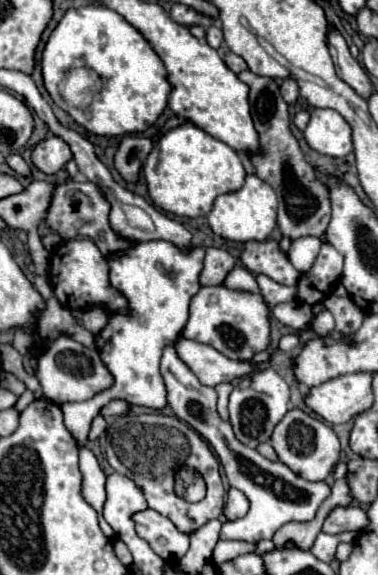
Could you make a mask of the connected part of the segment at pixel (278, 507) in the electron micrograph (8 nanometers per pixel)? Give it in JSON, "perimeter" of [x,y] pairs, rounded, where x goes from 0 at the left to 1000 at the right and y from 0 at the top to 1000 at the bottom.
{"perimeter":[[[439,602],[423,630],[423,647],[444,678],[444,706],[455,717],[487,730],[497,741],[508,741],[571,786],[582,797],[603,842],[614,849],[630,849],[646,856],[646,863],[661,870],[661,887],[646,901],[630,901],[619,908],[593,908],[582,939],[651,939],[651,943],[683,943],[693,936],[720,936],[735,918],[746,918],[762,908],[820,908],[831,904],[847,877],[868,866],[873,845],[862,838],[820,838],[799,828],[778,824],[757,807],[720,803],[683,790],[672,779],[646,776],[614,751],[614,741],[593,730],[582,730],[571,717],[571,678],[556,671],[529,668],[519,650],[476,626],[466,602]]]}

